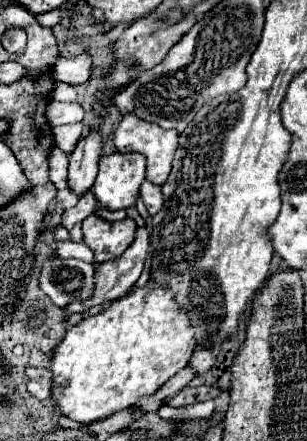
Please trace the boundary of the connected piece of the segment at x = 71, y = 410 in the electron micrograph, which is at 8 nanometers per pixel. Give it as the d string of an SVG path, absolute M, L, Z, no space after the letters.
M147 283L147 285L143 285L143 287L131 287L131 289L127 291L127 295L115 299L109 307L105 307L105 309L99 311L97 315L89 315L89 317L85 317L83 321L79 321L75 327L71 327L71 329L67 331L67 335L63 337L63 341L57 345L57 349L55 349L55 353L53 353L53 361L51 361L51 373L53 373L53 389L51 389L51 391L53 391L53 401L59 405L59 411L61 411L65 417L69 417L69 419L73 419L73 421L77 421L77 423L81 423L81 425L89 425L89 423L93 423L93 421L97 421L97 419L105 419L105 417L109 417L111 413L117 413L117 411L123 411L123 409L131 407L131 405L133 405L139 397L143 397L143 395L155 393L155 391L157 391L167 379L171 379L179 369L183 369L183 367L189 365L189 359L191 359L193 349L195 349L195 335L193 335L193 329L191 329L191 321L189 321L187 313L183 313L183 309L179 309L179 303L175 301L173 293L171 293L169 289L165 289L163 285L155 285L155 283Z

